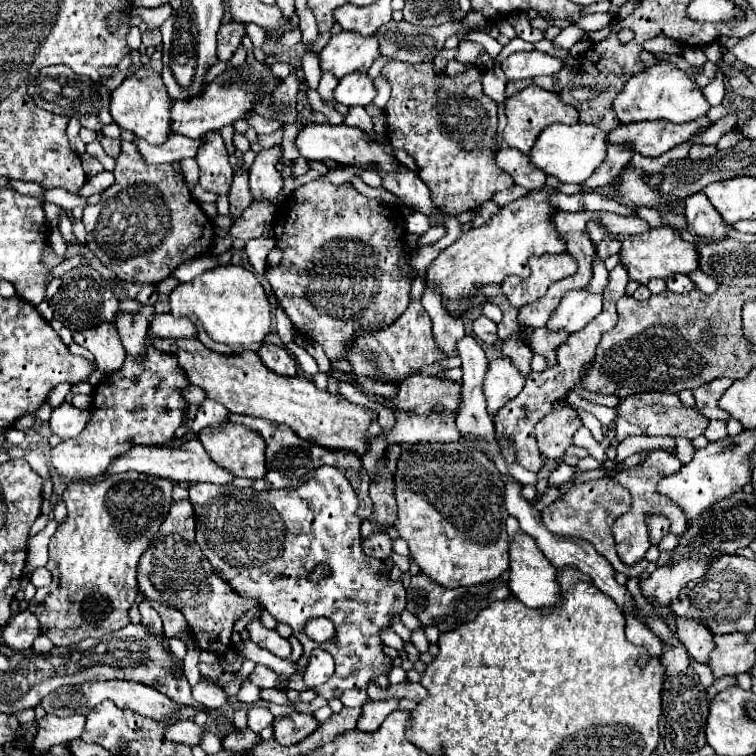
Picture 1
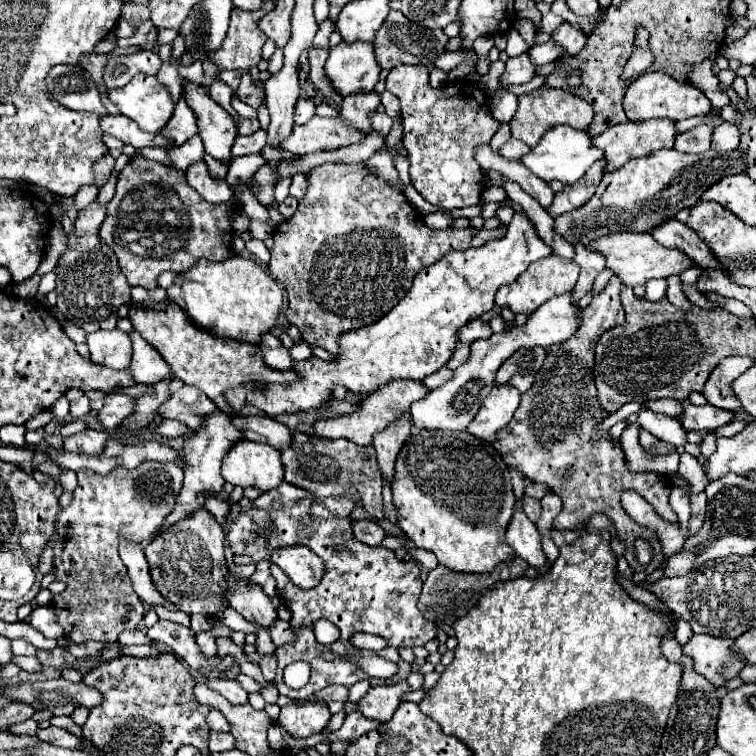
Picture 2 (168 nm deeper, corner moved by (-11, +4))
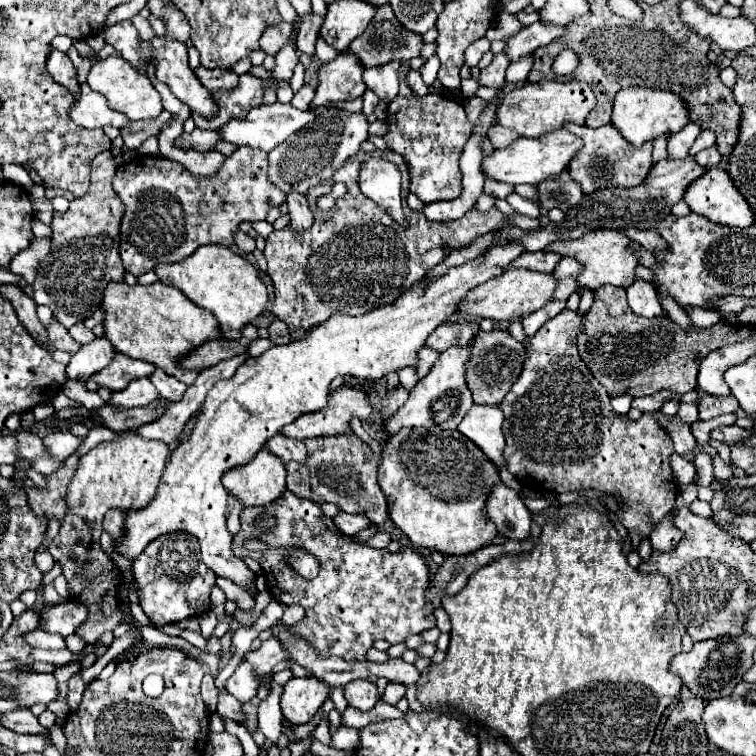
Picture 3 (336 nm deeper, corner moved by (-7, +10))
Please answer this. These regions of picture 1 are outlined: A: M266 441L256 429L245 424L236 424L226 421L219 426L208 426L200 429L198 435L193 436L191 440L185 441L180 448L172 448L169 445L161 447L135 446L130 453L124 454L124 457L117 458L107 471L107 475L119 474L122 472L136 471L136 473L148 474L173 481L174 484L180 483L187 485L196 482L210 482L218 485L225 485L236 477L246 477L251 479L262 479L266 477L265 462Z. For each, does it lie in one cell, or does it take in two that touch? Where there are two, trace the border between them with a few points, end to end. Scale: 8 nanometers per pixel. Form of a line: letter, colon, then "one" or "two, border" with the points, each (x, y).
A: two, border (196, 436), (207, 453), (236, 476)

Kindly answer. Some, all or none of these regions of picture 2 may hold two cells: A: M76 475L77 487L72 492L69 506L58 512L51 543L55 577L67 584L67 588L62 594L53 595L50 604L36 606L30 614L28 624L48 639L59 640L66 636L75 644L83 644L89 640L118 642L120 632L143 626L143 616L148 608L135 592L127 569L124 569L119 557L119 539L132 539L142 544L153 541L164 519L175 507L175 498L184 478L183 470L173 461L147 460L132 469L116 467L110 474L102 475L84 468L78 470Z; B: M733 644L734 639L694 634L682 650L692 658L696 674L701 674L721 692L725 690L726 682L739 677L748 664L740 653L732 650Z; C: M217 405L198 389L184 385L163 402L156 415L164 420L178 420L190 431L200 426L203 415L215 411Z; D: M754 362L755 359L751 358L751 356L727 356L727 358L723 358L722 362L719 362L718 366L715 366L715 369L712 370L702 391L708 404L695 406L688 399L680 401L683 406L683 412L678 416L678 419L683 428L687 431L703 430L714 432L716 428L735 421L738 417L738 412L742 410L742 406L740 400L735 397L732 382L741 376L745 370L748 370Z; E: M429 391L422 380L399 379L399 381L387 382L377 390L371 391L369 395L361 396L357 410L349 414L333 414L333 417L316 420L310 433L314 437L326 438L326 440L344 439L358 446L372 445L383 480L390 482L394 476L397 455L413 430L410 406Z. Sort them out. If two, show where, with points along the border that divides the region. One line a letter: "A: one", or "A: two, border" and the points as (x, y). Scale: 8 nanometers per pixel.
A: two, border (50, 604), (57, 620), (65, 635)
B: one
C: one
D: two, border (708, 404), (711, 403), (717, 407), (737, 413)
E: two, border (409, 411), (404, 411), (392, 422), (380, 429), (372, 437), (372, 444)

